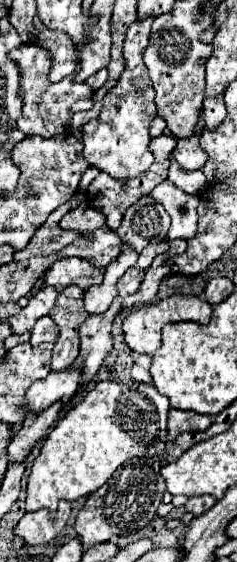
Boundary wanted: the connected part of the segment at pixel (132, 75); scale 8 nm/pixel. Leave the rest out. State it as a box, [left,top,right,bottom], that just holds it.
[81,19,157,179]

